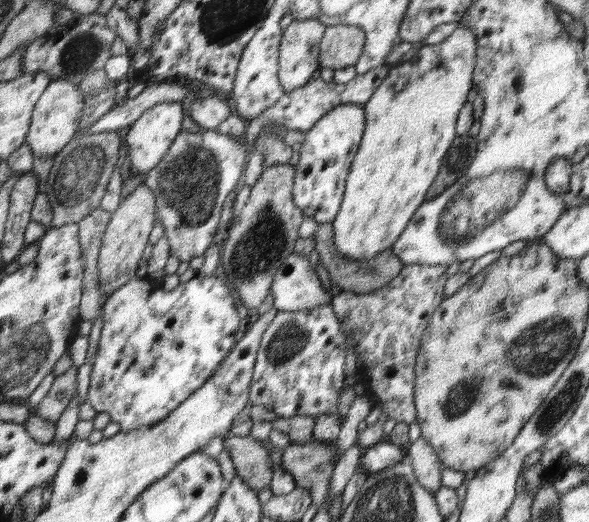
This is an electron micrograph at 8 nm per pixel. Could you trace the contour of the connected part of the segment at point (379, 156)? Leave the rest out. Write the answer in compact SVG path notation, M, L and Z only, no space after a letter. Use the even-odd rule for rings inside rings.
M463 21L457 25L452 35L442 43L422 46L416 56L392 66L391 73L376 89L375 95L362 105L366 115L364 137L345 183L341 211L332 222L335 246L347 260L372 259L378 252L392 247L425 202L426 194L440 171L442 159L456 137L456 119L473 90L473 71L477 63L476 35Z

